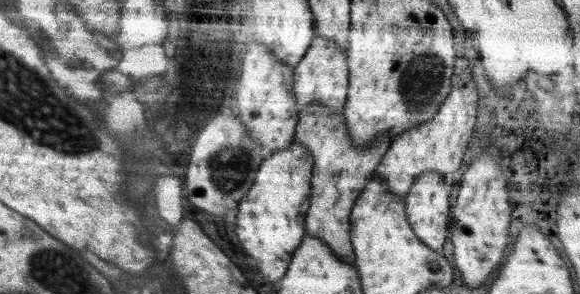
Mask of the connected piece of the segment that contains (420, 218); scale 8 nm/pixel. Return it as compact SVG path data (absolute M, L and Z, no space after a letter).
M423 172L416 177L404 199L409 225L414 229L416 236L433 251L441 251L449 236L449 209L452 209L449 194L450 191L445 188L444 175L439 172Z

